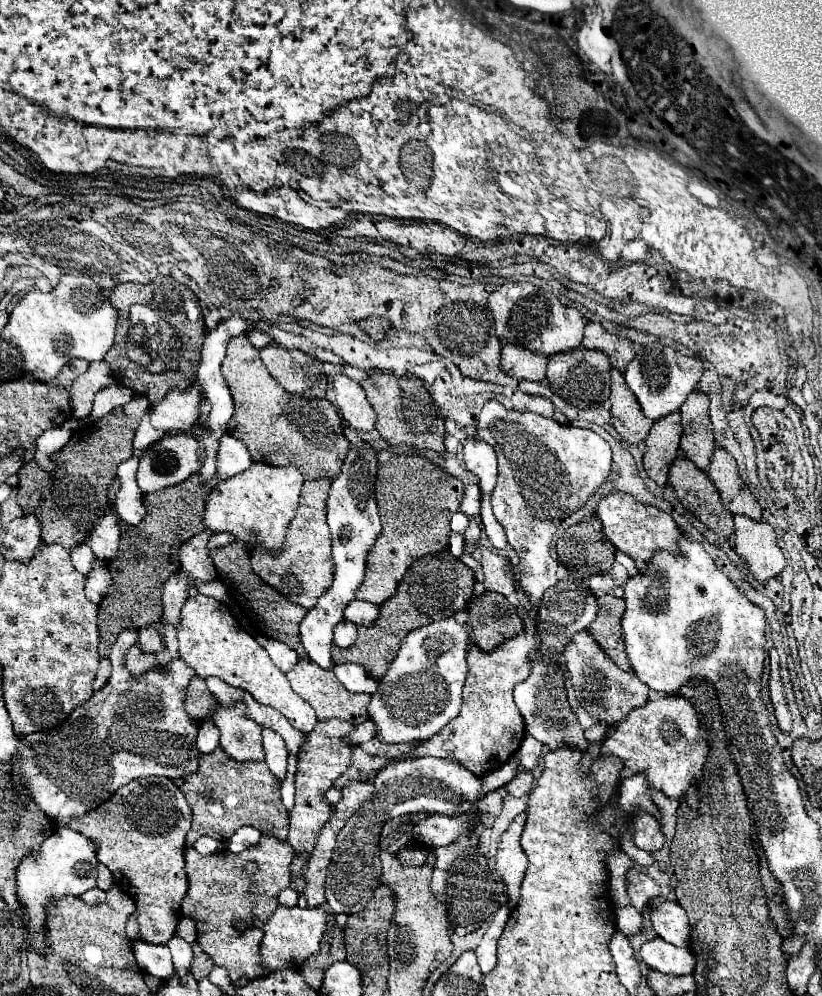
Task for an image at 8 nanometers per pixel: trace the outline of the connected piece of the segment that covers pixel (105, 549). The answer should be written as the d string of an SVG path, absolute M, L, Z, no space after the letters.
M109 510L103 520L95 526L93 534L89 536L89 546L99 560L111 560L119 546L119 526L117 526L117 512Z

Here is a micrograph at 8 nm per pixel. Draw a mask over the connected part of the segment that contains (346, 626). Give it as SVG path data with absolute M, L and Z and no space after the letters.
M341 620L337 626L335 626L335 638L333 642L341 648L347 648L355 642L357 638L357 624L355 622L349 622L349 620Z

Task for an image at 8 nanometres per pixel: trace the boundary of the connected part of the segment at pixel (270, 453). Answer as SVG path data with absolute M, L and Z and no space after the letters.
M239 336L229 342L221 374L225 376L235 402L235 414L227 432L247 446L255 462L297 466L305 480L317 480L321 476L327 476L329 480L337 478L351 444L343 436L343 420L331 402L325 402L325 398L303 400L287 394L271 378L247 336Z

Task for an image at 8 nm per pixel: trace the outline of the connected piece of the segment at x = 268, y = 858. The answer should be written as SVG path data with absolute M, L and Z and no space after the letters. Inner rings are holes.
M261 834L259 844L243 850L239 854L228 850L217 851L201 856L193 846L185 850L185 870L187 870L187 894L181 904L181 912L191 916L197 924L197 942L209 954L209 958L227 968L231 980L247 976L249 980L263 976L265 970L259 970L259 942L263 930L251 924L253 918L267 922L267 918L277 908L277 896L283 888L289 886L289 864L295 856L295 850L289 842L283 842L271 834ZM247 862L257 862L257 872L247 874L243 868ZM249 886L257 886L257 894L249 896ZM237 918L243 920L243 932L233 924Z

